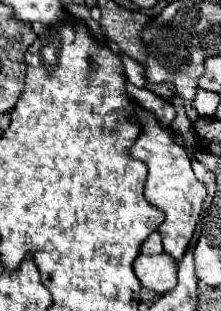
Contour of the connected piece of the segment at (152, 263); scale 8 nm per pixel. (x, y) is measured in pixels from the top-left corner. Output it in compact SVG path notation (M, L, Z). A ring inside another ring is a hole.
M140 254L134 260L134 274L142 286L166 294L176 286L176 262L168 254L144 256Z

